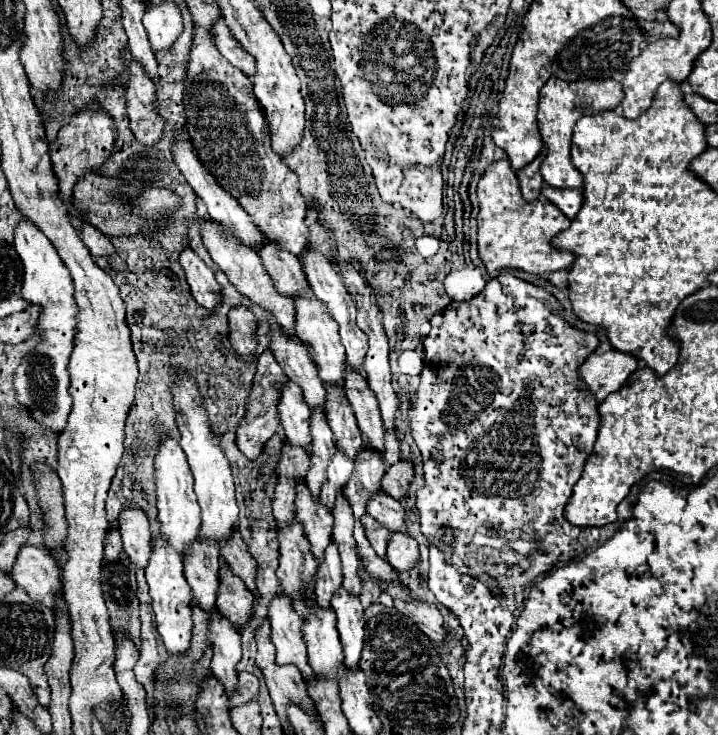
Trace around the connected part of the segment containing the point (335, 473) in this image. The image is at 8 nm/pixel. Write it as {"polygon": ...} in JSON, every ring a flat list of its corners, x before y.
{"polygon":[[336,452,336,456,330,460,328,468,326,468,326,474,328,474,328,482,322,486,322,492,320,492,320,502,322,506,326,506,328,510,334,510,334,500,336,496,344,490,350,474,352,474,352,462]]}

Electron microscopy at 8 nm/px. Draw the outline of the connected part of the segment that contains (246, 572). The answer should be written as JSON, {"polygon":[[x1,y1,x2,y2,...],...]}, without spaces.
{"polygon":[[236,530,236,534,232,534,232,538,228,542,220,544,220,554,226,560,228,568,244,580,244,584,248,586,250,592,254,592,254,596,258,598,258,590,256,590,256,582,254,582,254,574,258,572,258,564,254,562,254,558,248,552,246,542,242,540,240,532]]}

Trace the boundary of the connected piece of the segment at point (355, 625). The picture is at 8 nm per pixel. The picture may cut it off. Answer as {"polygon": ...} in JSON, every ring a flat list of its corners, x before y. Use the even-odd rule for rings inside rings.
{"polygon":[[344,588,338,590,338,594,334,594,332,608,338,618,338,632,344,644,346,666,352,672,358,672,360,670,358,658,364,646,364,608,358,596,348,594]]}

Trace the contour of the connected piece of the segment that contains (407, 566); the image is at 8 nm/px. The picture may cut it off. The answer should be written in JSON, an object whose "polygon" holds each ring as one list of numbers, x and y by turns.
{"polygon":[[390,534,386,560,392,564,394,570,406,572,418,564,418,542,408,534]]}

